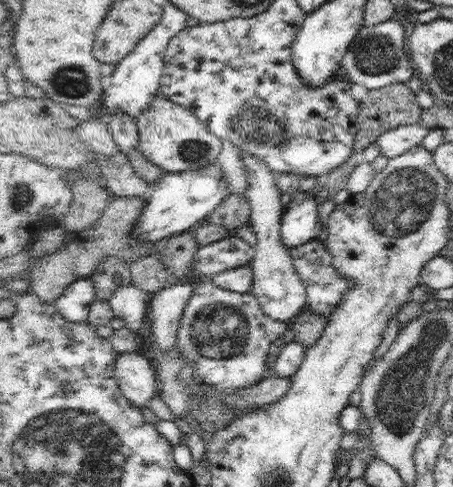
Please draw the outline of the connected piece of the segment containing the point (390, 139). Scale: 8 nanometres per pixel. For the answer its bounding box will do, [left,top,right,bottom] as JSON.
[378,123,429,160]

